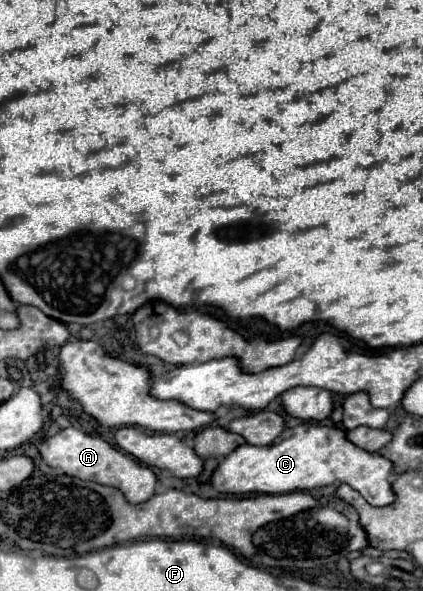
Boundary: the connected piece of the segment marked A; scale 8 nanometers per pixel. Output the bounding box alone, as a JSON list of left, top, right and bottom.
[40,427,156,505]

